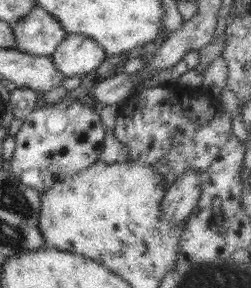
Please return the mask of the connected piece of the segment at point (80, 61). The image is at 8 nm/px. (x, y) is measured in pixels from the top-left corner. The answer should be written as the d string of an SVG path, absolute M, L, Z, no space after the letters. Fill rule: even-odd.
M67 34L50 57L65 78L73 78L95 72L107 54L93 39L85 35Z

